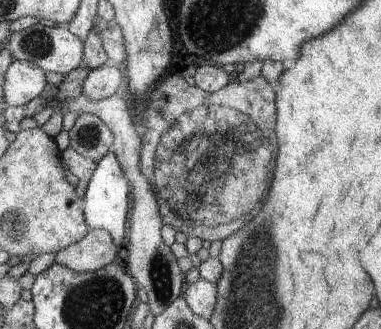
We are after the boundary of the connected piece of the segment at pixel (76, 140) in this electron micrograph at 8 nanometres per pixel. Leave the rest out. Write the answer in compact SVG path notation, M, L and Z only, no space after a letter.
M81 113L68 135L69 147L95 164L110 152L110 146L114 141L114 134L109 127L91 113Z

